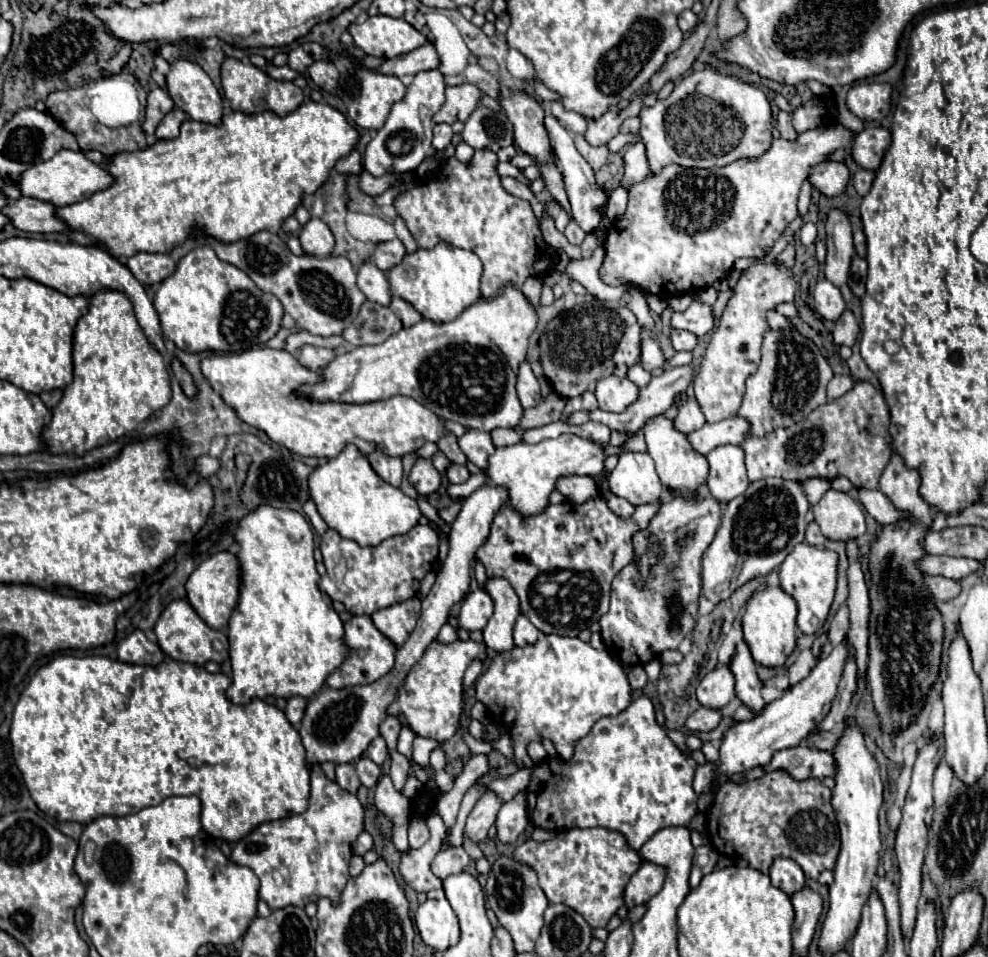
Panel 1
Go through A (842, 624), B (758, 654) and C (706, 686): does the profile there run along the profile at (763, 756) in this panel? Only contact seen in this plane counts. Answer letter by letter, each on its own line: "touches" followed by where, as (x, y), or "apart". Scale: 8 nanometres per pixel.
A: touches (838, 643)
B: apart
C: apart

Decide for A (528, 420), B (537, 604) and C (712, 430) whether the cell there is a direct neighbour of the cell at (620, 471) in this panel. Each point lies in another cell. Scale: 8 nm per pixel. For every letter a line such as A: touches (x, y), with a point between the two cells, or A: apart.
A: apart
B: touches (648, 502)
C: apart

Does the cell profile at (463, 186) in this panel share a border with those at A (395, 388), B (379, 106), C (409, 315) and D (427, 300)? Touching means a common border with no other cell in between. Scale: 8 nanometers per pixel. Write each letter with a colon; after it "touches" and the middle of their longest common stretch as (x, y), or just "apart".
A: touches (499, 290)
B: apart
C: apart
D: touches (466, 250)

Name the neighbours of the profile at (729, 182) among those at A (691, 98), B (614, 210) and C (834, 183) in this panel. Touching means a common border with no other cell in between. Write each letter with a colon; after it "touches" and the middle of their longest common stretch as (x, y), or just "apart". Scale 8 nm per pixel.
A: touches (714, 167)
B: touches (625, 210)
C: touches (815, 165)

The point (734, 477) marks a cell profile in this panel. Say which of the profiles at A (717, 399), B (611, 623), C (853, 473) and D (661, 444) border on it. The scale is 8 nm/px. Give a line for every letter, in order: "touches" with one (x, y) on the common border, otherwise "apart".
A: apart
B: touches (715, 498)
C: touches (745, 463)
D: touches (708, 470)

